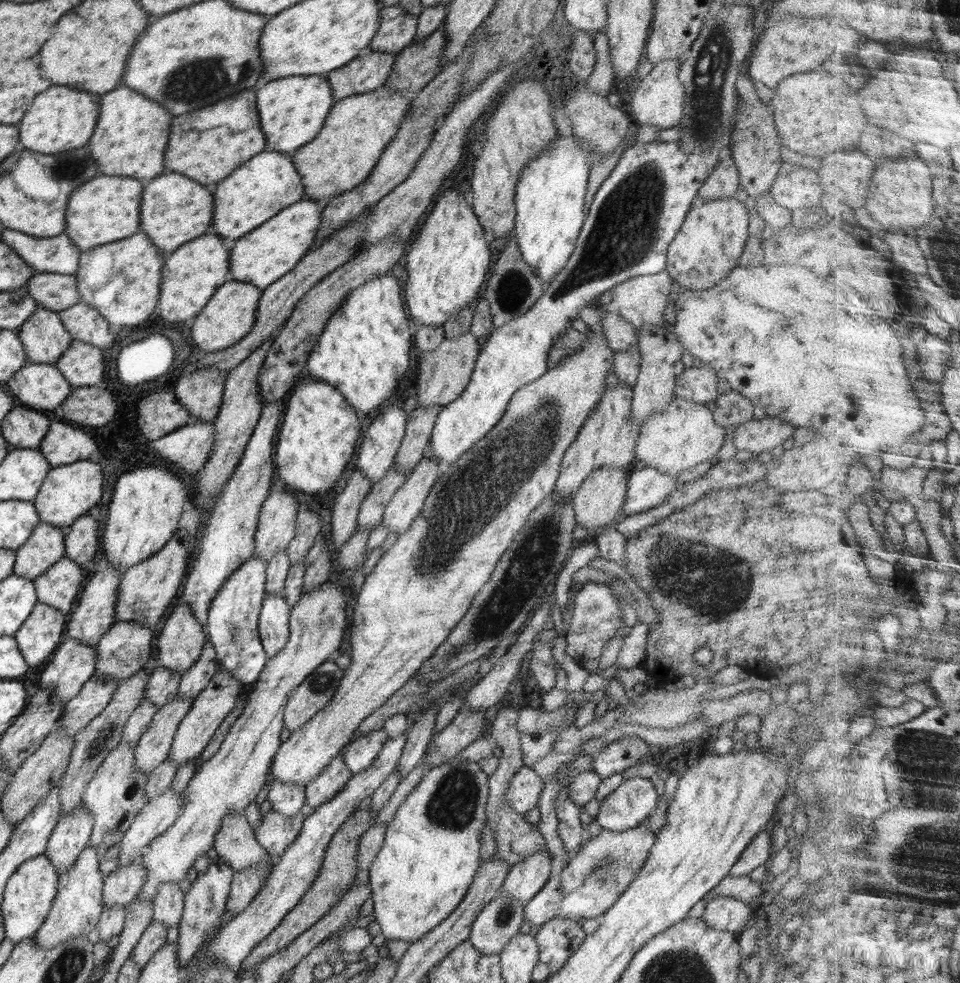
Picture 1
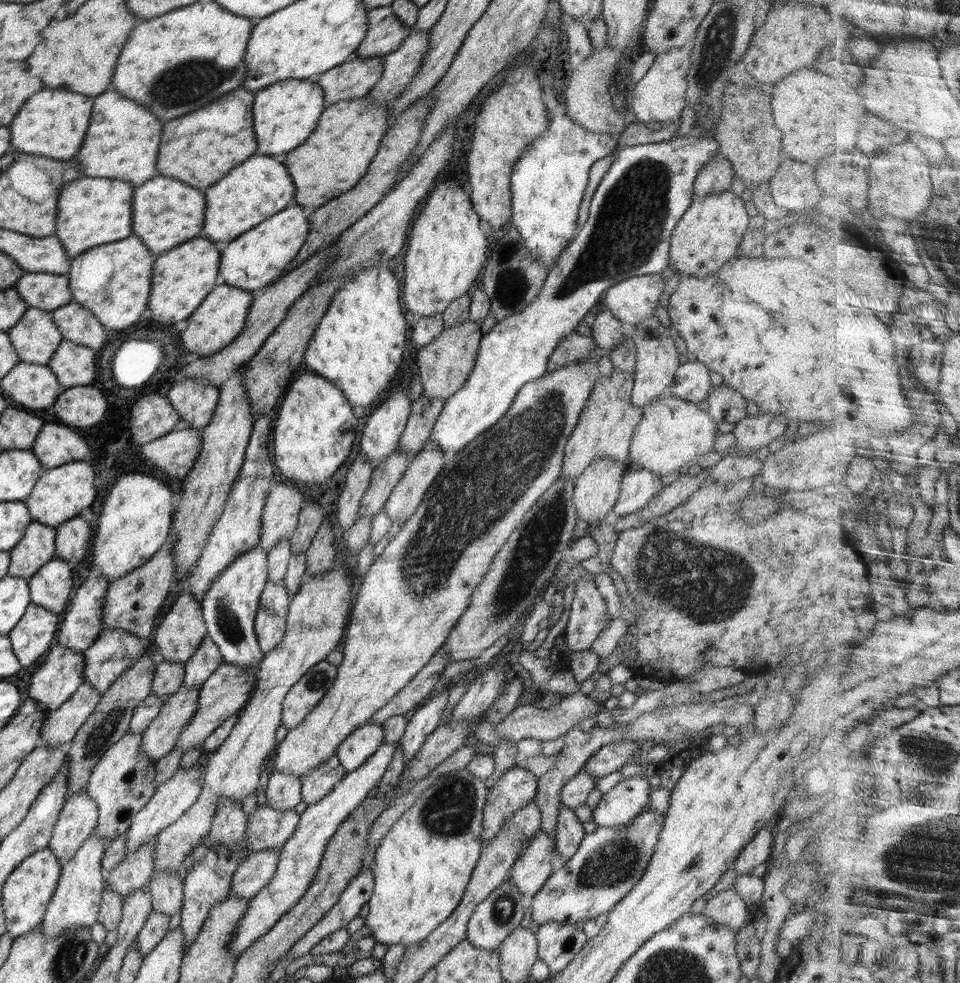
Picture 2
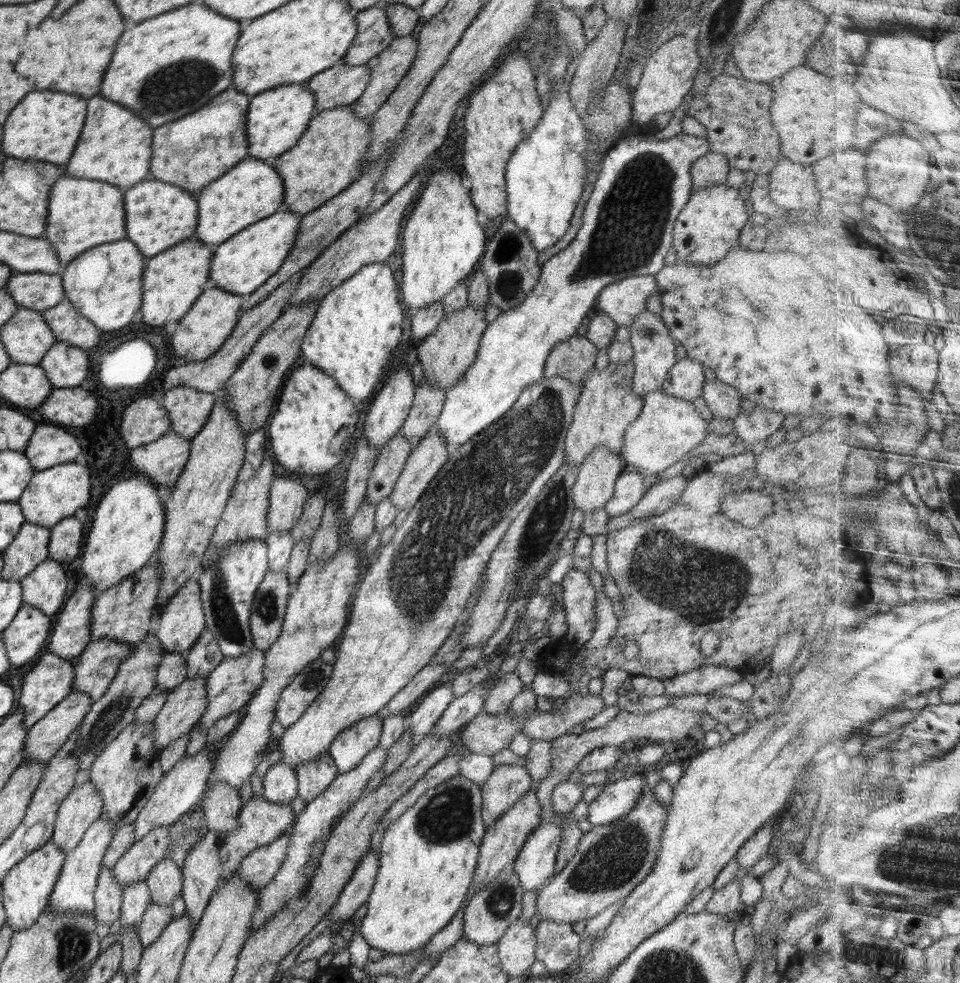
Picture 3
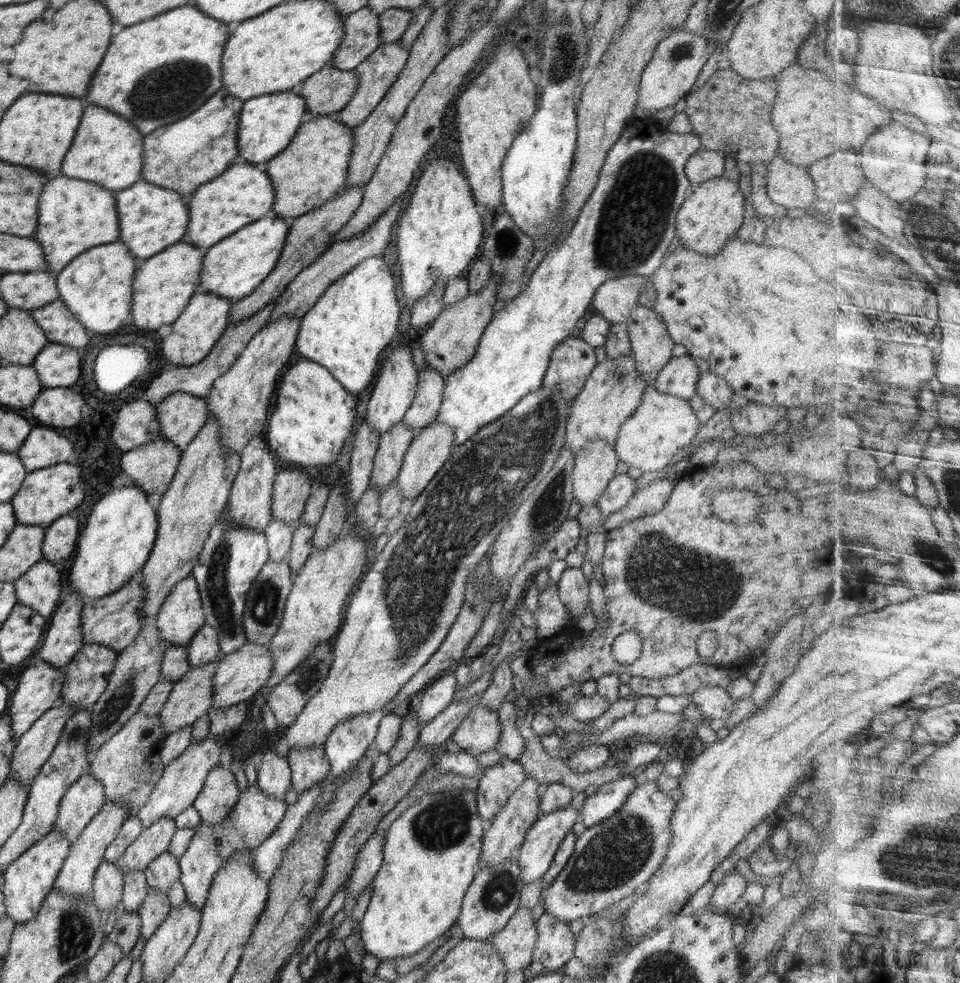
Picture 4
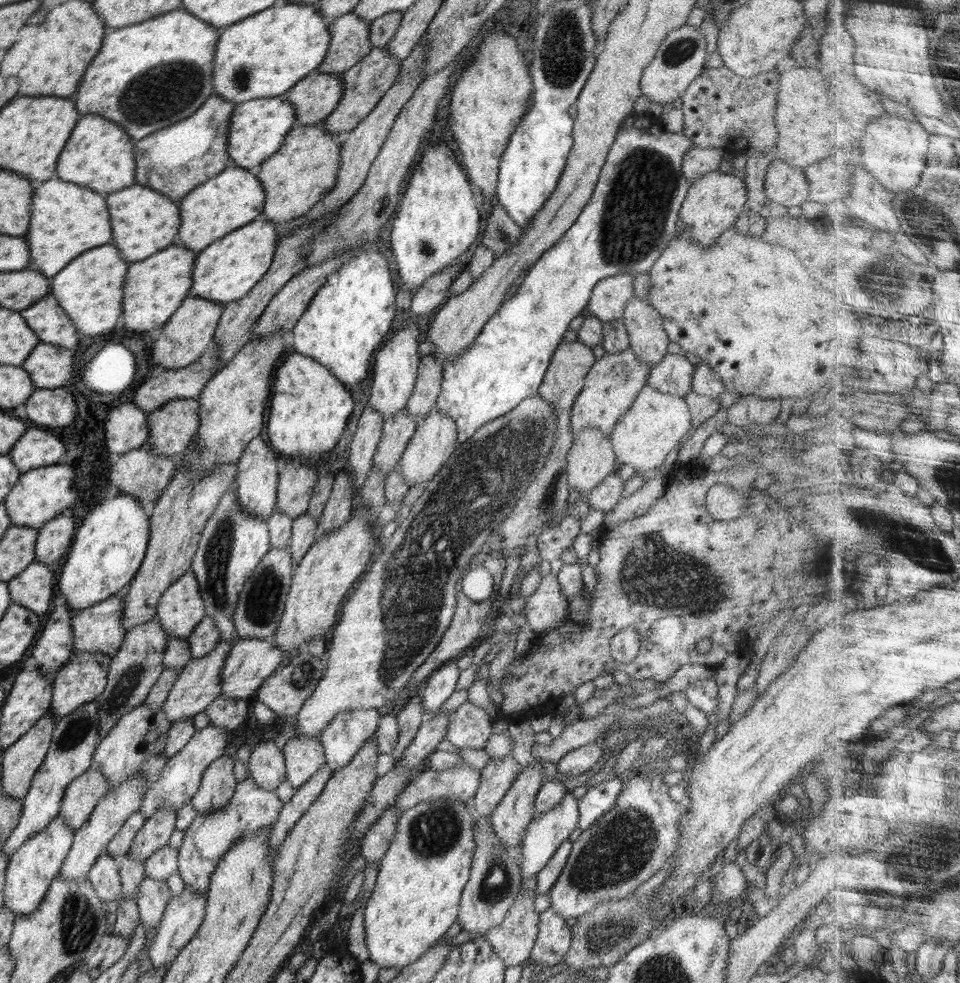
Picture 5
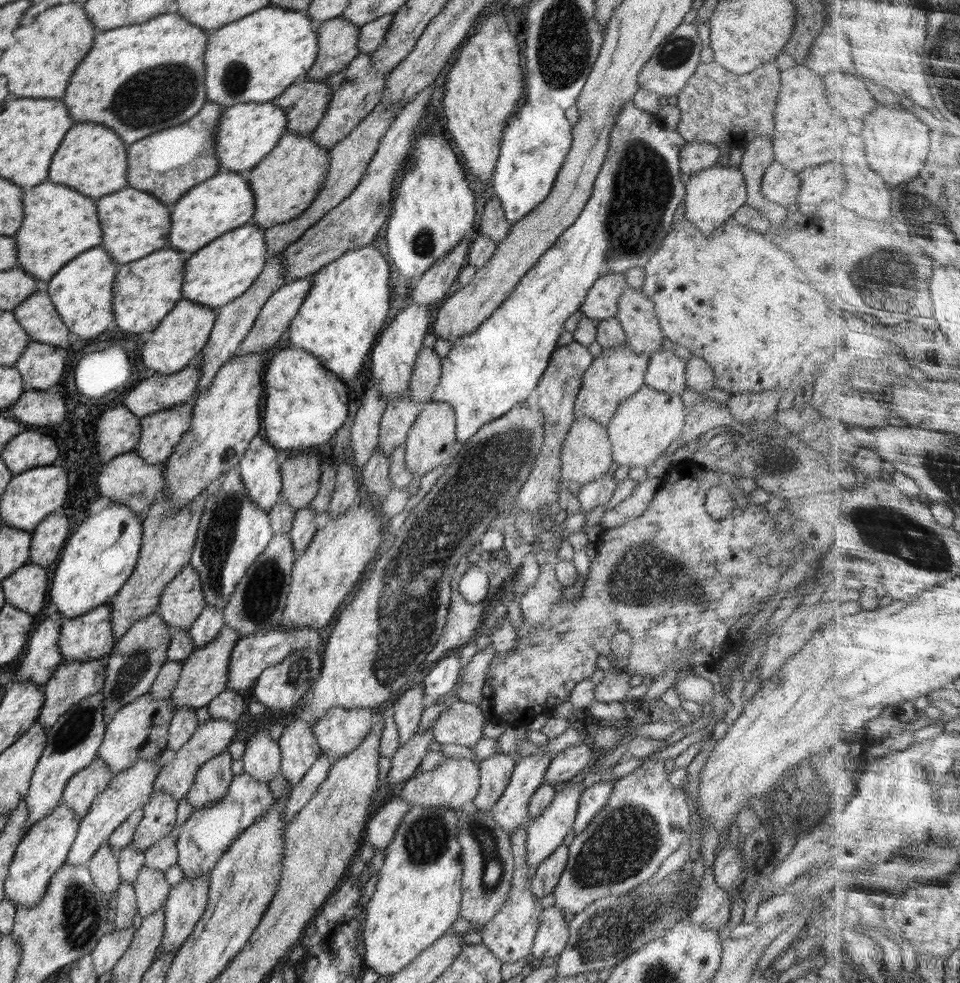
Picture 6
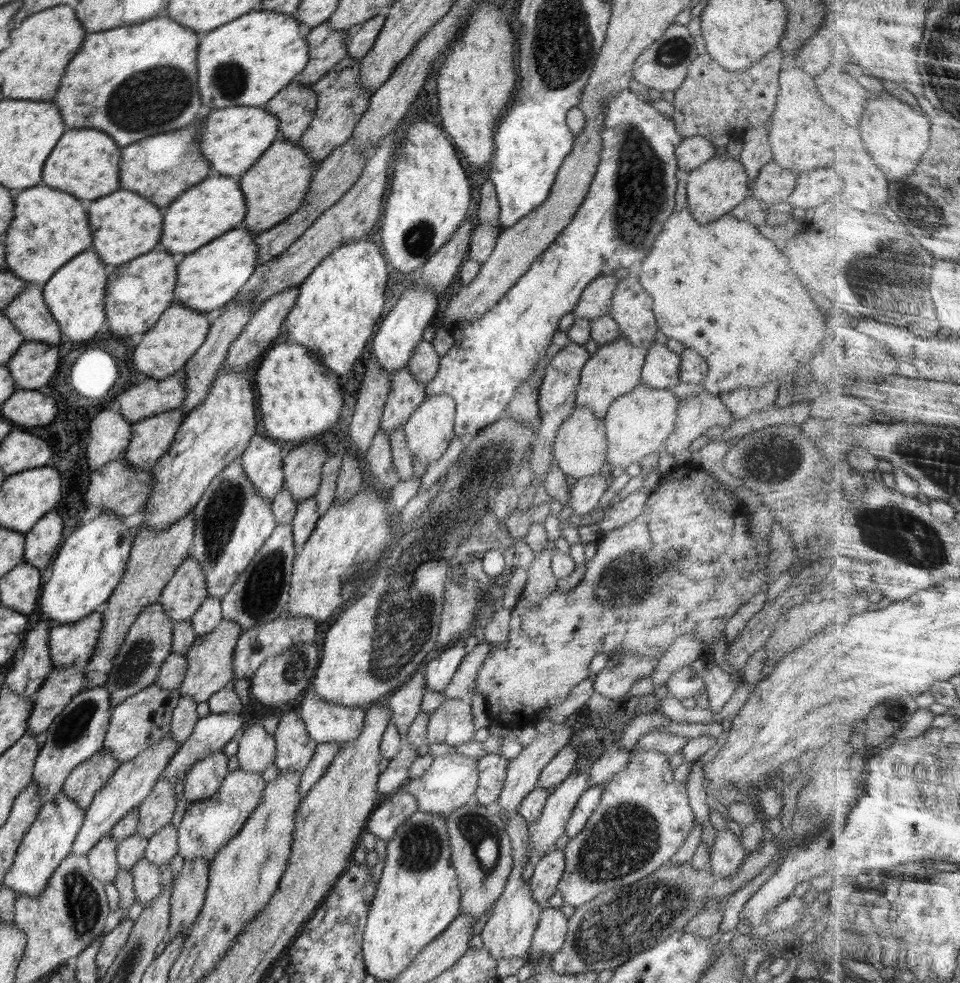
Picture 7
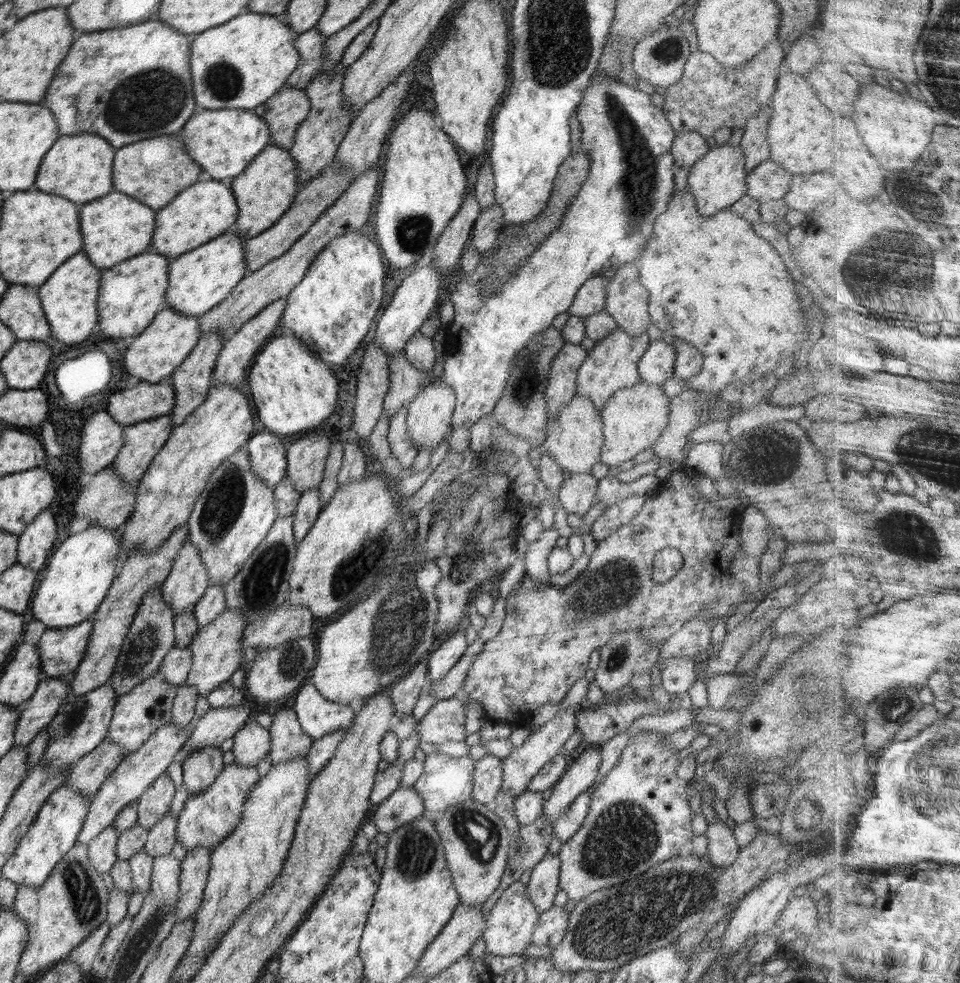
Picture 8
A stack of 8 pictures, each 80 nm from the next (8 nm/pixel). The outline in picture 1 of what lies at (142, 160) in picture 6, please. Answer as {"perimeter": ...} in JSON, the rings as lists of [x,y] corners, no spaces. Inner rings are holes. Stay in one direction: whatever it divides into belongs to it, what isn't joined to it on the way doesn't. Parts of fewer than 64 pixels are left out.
{"perimeter":[[[255,90],[240,91],[213,105],[175,116],[165,148],[163,173],[178,173],[214,189],[234,169],[265,150]]]}

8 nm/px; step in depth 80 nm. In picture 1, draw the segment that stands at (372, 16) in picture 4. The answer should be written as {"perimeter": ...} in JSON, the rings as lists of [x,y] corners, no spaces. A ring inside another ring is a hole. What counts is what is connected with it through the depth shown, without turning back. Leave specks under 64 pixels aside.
{"perimeter":[[[400,5],[384,6],[380,26],[370,41],[367,51],[400,53],[417,33],[419,14],[408,14]]]}

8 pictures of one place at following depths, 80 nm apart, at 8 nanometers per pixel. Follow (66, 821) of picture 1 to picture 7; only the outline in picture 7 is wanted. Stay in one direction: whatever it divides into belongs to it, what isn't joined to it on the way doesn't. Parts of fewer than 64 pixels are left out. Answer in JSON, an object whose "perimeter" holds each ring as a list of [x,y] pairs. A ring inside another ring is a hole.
{"perimeter":[[[102,747],[92,757],[72,769],[64,781],[62,793],[76,802],[85,812],[94,795],[114,774],[117,765],[114,755]]]}

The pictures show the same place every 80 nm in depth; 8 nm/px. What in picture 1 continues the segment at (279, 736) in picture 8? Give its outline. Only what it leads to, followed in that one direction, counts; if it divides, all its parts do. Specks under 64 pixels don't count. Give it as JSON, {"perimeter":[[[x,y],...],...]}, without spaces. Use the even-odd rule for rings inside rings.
{"perimeter":[[[342,754],[335,756],[326,768],[305,786],[306,803],[314,807],[327,803],[343,789],[352,775],[353,772],[346,766]]]}

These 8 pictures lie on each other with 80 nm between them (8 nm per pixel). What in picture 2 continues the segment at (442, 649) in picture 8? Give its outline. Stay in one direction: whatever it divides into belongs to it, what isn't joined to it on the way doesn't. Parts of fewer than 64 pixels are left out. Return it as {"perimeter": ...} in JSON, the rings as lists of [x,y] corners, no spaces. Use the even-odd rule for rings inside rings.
{"perimeter":[[[442,691],[429,697],[428,702],[421,708],[417,707],[416,713],[407,722],[405,733],[400,740],[405,764],[418,754],[428,735],[442,724],[440,720],[446,710],[446,704],[448,704],[448,692]]]}

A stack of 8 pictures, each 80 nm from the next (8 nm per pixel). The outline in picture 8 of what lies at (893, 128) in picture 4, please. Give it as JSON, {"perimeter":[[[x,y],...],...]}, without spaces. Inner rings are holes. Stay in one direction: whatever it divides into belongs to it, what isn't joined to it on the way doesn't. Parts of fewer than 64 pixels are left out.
{"perimeter":[[[868,82],[862,86],[862,94],[856,102],[856,118],[858,128],[870,150],[880,158],[880,162],[888,168],[888,172],[897,173],[899,170],[916,166],[924,150],[932,142],[932,134],[936,130],[934,110],[916,100],[910,94],[894,92],[892,88],[880,86],[876,82]]]}

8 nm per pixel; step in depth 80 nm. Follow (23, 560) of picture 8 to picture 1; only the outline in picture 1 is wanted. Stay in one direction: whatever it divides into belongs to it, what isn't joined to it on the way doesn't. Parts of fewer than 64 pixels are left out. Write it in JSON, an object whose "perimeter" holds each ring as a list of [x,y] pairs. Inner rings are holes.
{"perimeter":[[[92,515],[78,517],[68,528],[66,533],[66,557],[78,564],[88,564],[102,548],[100,524]]]}

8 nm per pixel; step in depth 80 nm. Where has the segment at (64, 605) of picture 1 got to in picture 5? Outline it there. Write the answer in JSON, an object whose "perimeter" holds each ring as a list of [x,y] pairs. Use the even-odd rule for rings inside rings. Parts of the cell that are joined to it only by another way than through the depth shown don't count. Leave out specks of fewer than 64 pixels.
{"perimeter":[[[36,560],[32,561],[17,577],[8,582],[10,598],[14,603],[34,611],[42,618],[50,602],[57,595],[54,567]]]}

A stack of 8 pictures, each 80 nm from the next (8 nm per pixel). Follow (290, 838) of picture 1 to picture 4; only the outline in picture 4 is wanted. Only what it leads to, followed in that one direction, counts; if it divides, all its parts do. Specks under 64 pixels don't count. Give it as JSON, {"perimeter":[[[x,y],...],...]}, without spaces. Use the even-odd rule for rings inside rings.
{"perimeter":[[[248,785],[239,794],[226,820],[215,825],[202,822],[194,827],[194,836],[191,837],[187,850],[178,860],[181,868],[180,882],[186,892],[186,901],[201,912],[208,900],[210,886],[212,886],[216,872],[222,868],[231,854],[260,846],[270,836],[270,833],[274,832],[276,825],[284,819],[287,806],[285,799],[274,798],[274,795],[267,795],[260,787]]]}

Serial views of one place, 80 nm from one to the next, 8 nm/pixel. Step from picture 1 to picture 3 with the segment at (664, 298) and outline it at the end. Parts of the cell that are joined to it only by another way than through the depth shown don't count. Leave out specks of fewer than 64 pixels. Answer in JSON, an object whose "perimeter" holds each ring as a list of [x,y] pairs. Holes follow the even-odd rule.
{"perimeter":[[[655,275],[628,277],[604,286],[596,305],[616,324],[629,326],[646,309],[646,298],[658,292]]]}

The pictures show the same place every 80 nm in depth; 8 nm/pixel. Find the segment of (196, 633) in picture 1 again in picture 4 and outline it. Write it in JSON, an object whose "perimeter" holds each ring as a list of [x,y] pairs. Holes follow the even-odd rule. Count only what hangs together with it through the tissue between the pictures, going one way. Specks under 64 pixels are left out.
{"perimeter":[[[190,574],[177,582],[169,595],[166,595],[155,626],[168,644],[186,647],[204,623],[205,614],[199,588]]]}

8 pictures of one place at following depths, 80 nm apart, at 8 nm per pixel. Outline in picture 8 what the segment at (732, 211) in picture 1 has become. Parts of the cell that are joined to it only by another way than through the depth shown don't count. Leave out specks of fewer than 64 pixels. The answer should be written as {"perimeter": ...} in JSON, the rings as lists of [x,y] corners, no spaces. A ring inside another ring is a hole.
{"perimeter":[[[724,143],[717,144],[717,147],[706,151],[706,154],[691,166],[687,178],[687,187],[690,194],[694,196],[698,214],[703,217],[711,217],[719,210],[729,208],[729,206],[738,202],[742,196],[747,195],[747,173],[741,146],[737,147]]]}

